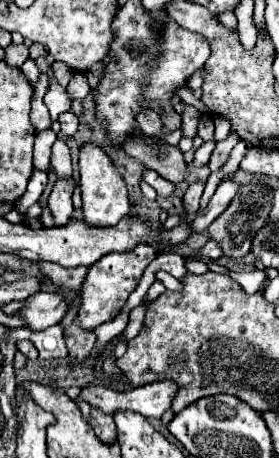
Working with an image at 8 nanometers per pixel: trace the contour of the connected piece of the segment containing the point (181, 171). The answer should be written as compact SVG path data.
M129 137L129 141L125 143L125 153L175 185L185 181L185 177L189 175L187 163L183 161L183 153L179 147L161 145L157 149L149 149L149 145L141 143L137 137Z

